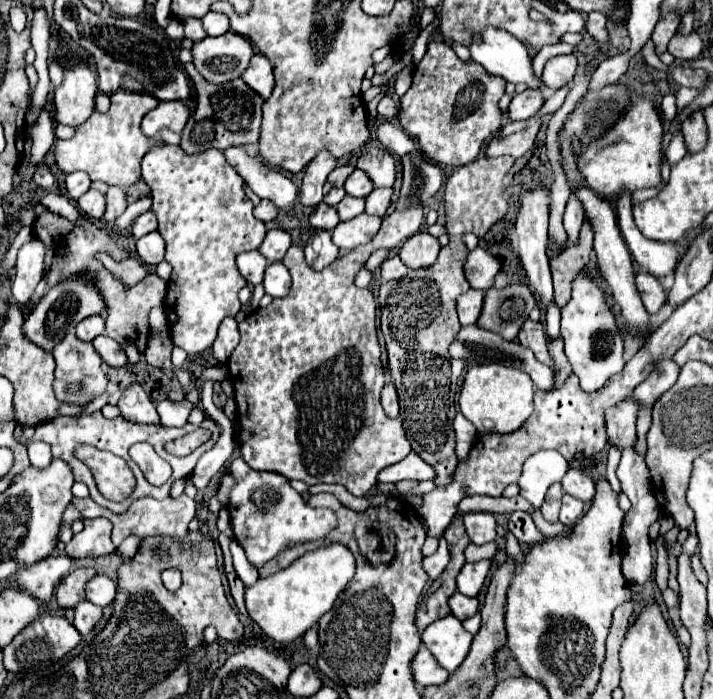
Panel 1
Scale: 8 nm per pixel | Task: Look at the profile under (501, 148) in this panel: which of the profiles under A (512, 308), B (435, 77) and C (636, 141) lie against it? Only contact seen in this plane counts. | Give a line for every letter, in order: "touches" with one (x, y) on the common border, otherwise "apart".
A: apart
B: touches (492, 135)
C: apart

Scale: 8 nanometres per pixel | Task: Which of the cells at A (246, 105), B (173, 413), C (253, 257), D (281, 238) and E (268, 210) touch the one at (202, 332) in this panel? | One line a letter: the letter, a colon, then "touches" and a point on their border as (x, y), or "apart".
A: touches (201, 151)
B: apart
C: touches (238, 268)
D: touches (264, 238)
E: touches (258, 218)

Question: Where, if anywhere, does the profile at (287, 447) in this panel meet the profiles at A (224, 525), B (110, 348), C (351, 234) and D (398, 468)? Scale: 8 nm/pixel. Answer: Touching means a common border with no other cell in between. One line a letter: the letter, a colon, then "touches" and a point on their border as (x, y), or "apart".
A: apart
B: apart
C: touches (366, 242)
D: touches (392, 464)

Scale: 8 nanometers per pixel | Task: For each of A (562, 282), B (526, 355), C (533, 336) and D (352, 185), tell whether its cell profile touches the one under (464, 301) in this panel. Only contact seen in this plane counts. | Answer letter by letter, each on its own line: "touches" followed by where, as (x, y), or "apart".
A: apart
B: touches (468, 324)
C: apart
D: apart

